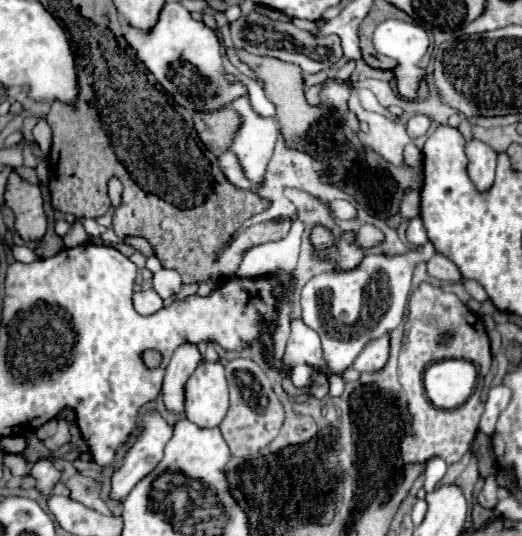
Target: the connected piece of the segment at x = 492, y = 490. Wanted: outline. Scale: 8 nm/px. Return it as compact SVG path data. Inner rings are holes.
M496 475L486 477L486 483L478 495L478 503L486 509L494 509L498 503L498 483L496 483Z

